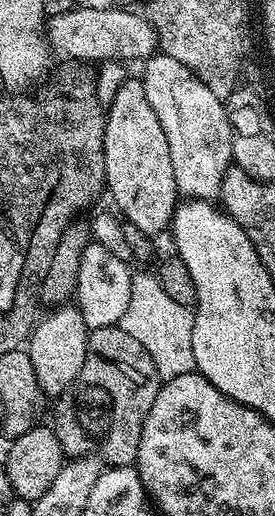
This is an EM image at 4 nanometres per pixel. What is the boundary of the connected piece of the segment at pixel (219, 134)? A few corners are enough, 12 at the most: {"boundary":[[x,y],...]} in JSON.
{"boundary":[[155,52],[144,68],[179,194],[213,202],[234,156],[223,98]]}

